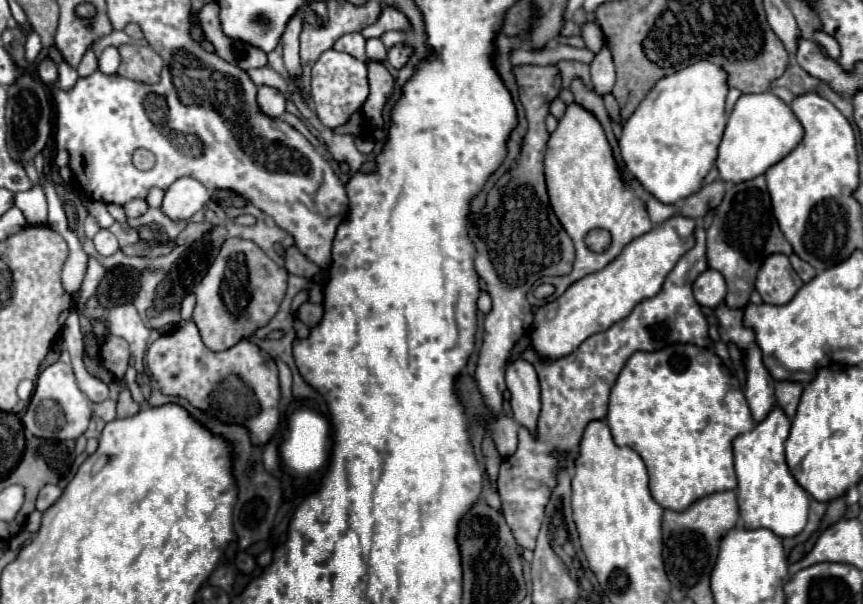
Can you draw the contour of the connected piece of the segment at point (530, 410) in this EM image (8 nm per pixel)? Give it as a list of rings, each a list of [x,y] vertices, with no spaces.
[[[519,358],[507,366],[505,380],[507,380],[507,388],[511,392],[513,418],[527,430],[535,432],[539,410],[541,410],[537,372],[533,370],[533,366],[527,360]]]

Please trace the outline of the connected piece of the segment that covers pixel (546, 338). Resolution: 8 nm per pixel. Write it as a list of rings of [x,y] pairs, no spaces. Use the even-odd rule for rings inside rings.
[[[675,214],[659,228],[653,228],[629,242],[629,246],[625,246],[625,250],[613,262],[609,262],[609,266],[597,274],[589,274],[573,282],[563,296],[535,312],[533,348],[545,358],[563,358],[589,336],[603,332],[611,324],[629,316],[641,300],[653,298],[661,290],[665,276],[673,270],[677,260],[695,246],[695,228],[697,222],[693,218]]]

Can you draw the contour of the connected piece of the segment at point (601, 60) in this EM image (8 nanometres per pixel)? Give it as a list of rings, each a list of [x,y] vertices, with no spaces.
[[[603,46],[601,52],[591,62],[591,82],[593,90],[599,96],[605,96],[611,92],[615,84],[615,70],[613,70],[613,58],[609,58],[609,48]]]

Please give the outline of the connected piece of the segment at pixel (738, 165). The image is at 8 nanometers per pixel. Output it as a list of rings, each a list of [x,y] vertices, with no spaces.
[[[773,92],[743,94],[727,120],[727,128],[719,144],[719,176],[725,182],[745,182],[749,178],[761,176],[769,166],[785,158],[801,140],[803,126],[793,114],[791,106],[785,104],[779,96]]]

